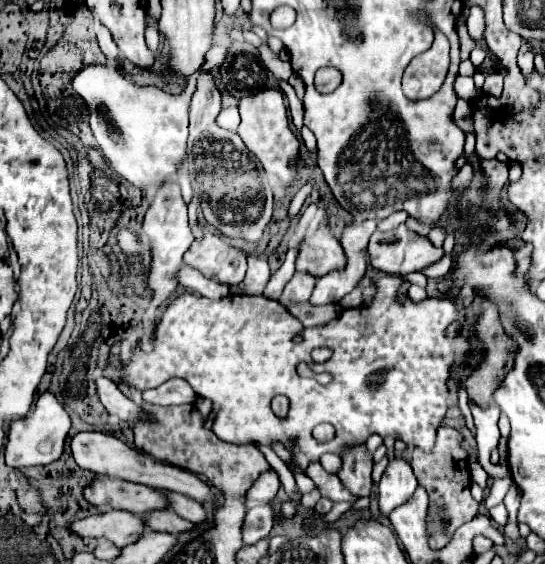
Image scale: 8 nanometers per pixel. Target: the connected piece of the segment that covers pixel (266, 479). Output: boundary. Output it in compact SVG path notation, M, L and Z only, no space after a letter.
M268 469L252 483L246 497L248 501L254 501L254 503L270 503L276 497L278 489L280 489L278 473L274 469Z

